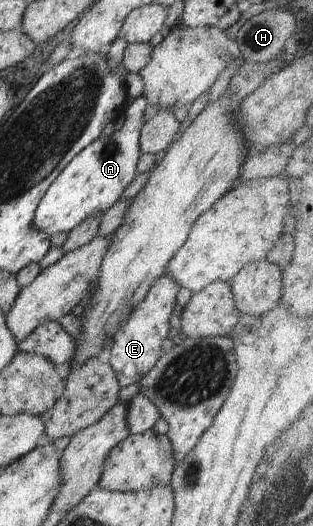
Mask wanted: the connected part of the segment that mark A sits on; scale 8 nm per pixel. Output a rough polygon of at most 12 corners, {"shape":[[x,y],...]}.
{"shape":[[132,99],[44,194],[34,228],[68,234],[138,176],[147,106]]}

